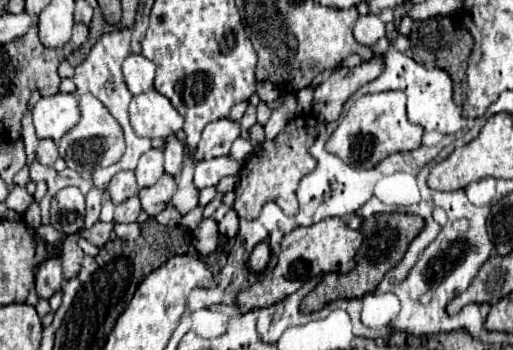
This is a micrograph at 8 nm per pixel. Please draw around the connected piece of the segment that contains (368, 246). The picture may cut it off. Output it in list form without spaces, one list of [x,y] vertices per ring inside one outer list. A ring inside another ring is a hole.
[[[375,214],[375,216],[367,218],[361,228],[365,238],[357,252],[357,266],[347,274],[324,274],[316,288],[301,302],[301,312],[307,314],[307,312],[321,310],[327,302],[337,300],[337,298],[361,298],[365,294],[375,292],[375,288],[383,280],[385,272],[389,268],[397,266],[397,262],[401,262],[411,240],[423,230],[423,226],[425,226],[425,220],[415,214]],[[407,232],[409,232],[409,242],[407,242]],[[397,254],[399,254],[399,258],[397,258]]]

